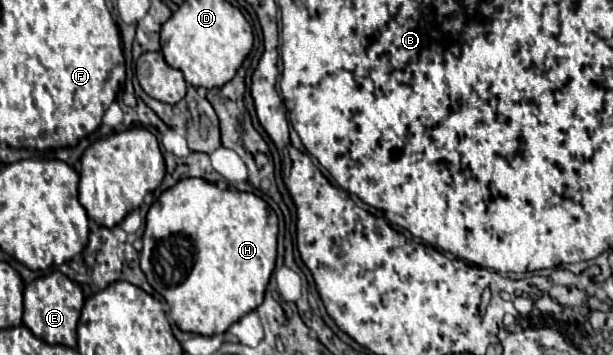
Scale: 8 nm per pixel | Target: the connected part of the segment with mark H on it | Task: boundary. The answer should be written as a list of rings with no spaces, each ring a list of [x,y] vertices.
[[[188,177],[188,179],[180,179],[174,187],[166,189],[158,201],[150,207],[148,215],[146,215],[146,227],[144,227],[144,247],[140,251],[140,267],[146,273],[148,283],[166,299],[168,309],[172,319],[176,321],[176,325],[182,331],[190,331],[190,333],[200,333],[200,335],[222,335],[232,323],[236,323],[240,317],[244,317],[246,313],[254,311],[262,299],[264,299],[264,291],[268,287],[270,275],[274,271],[276,265],[276,237],[278,237],[278,217],[272,211],[272,207],[258,195],[254,193],[246,193],[246,191],[236,191],[236,189],[220,189],[216,183],[204,181],[200,177]]]

